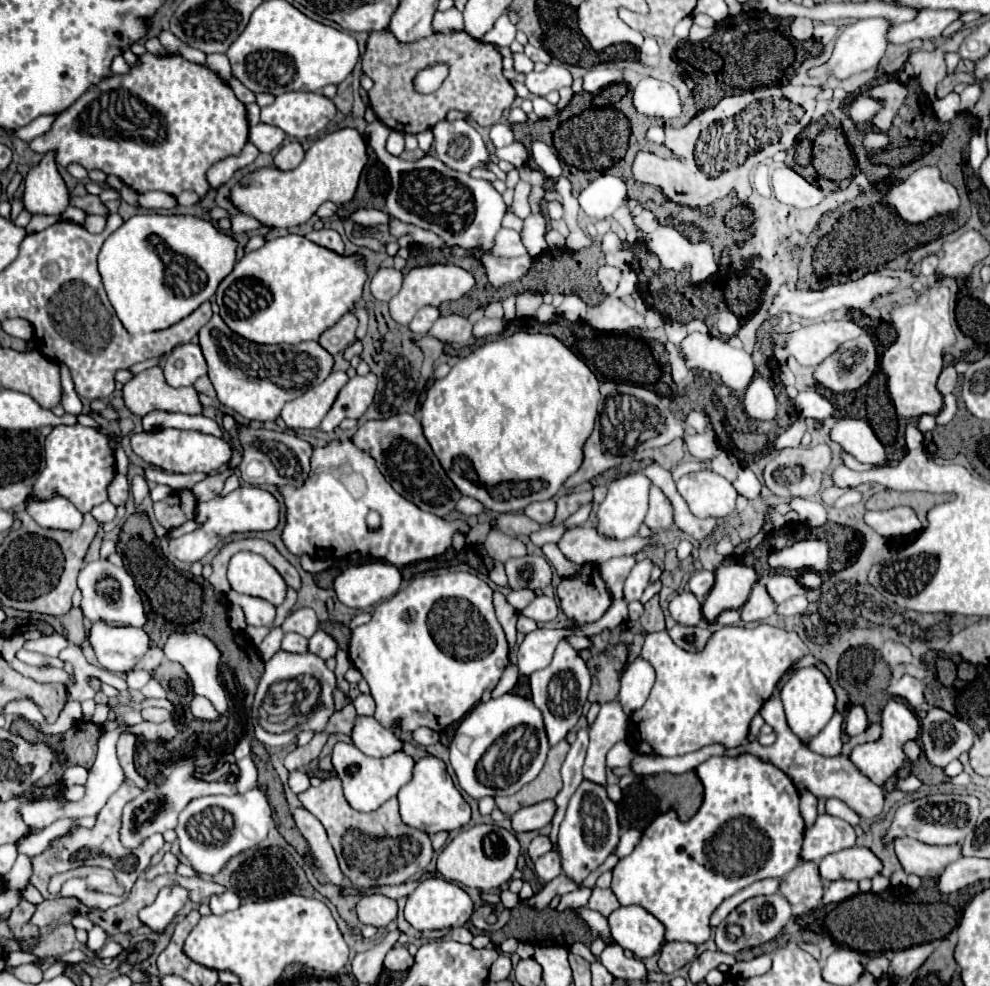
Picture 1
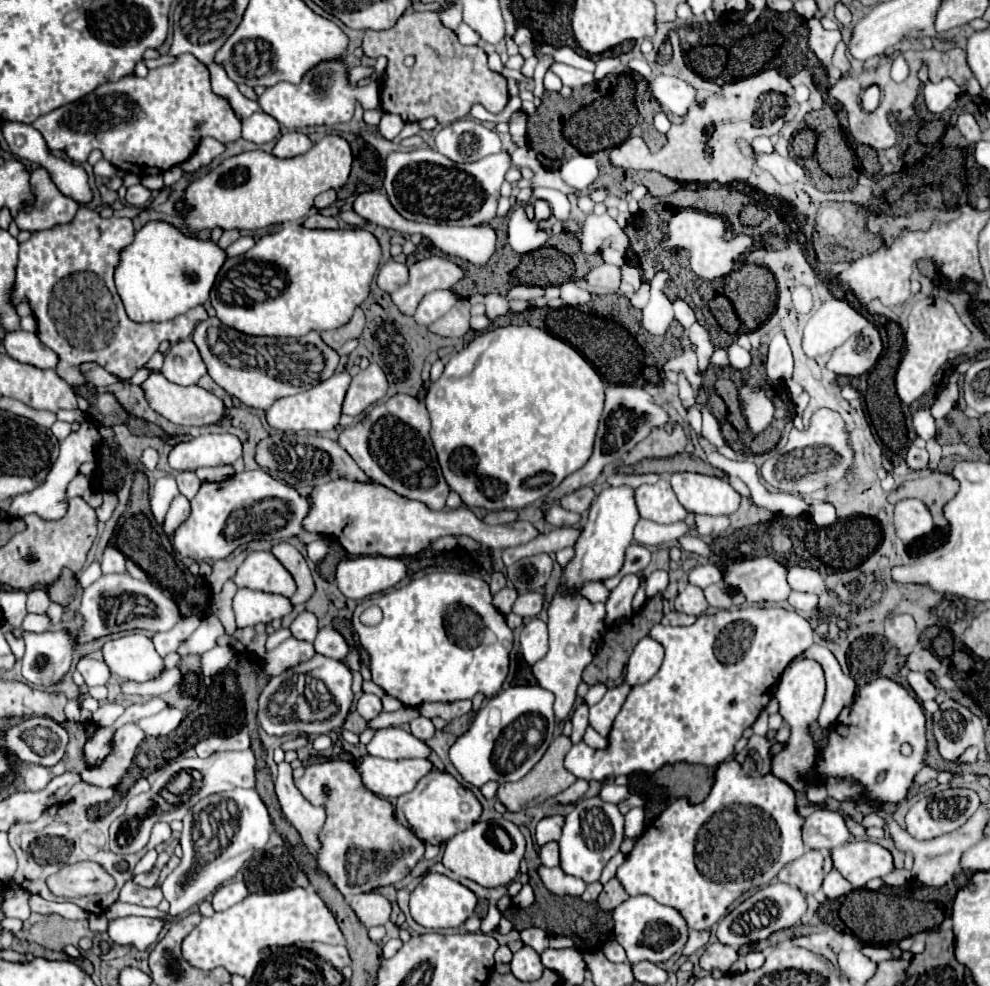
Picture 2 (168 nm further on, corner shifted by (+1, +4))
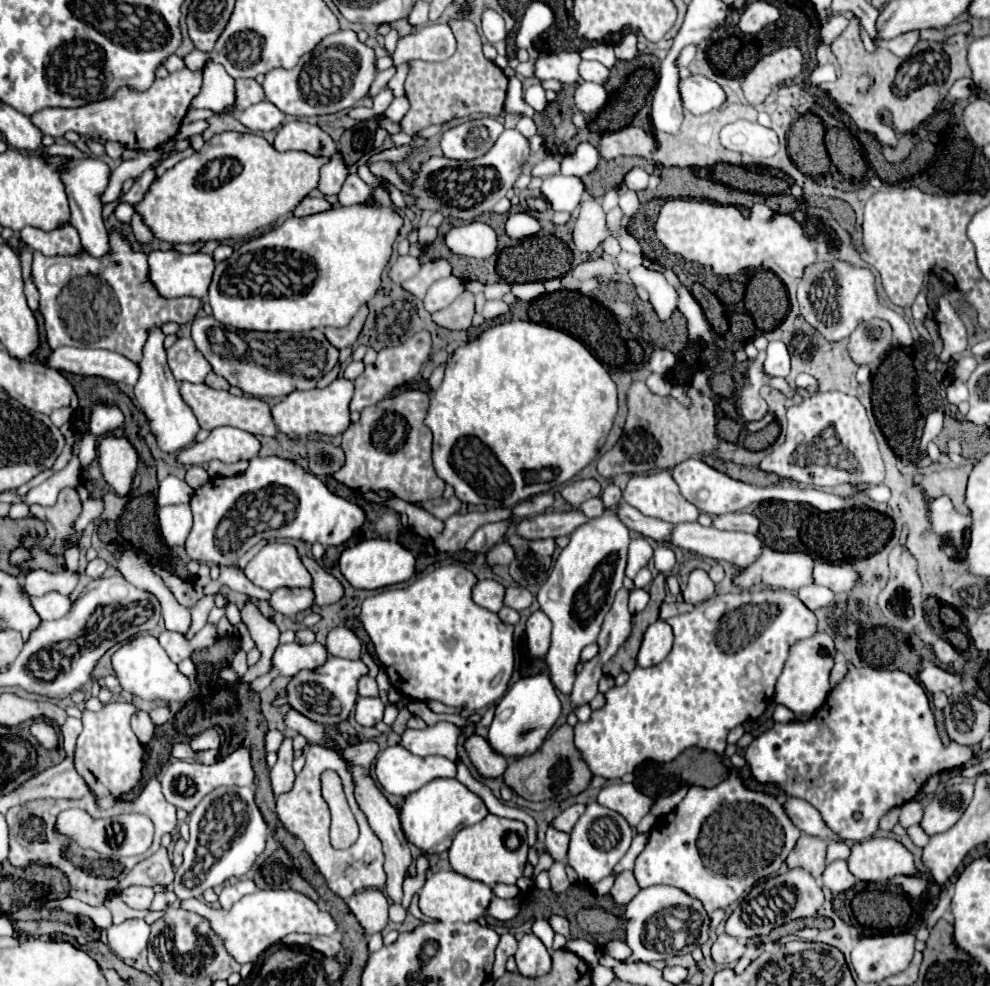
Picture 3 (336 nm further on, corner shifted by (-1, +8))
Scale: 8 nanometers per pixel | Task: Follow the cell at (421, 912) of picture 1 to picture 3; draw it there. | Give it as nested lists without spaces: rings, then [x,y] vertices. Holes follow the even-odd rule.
[[[440,870],[428,876],[422,892],[420,892],[420,910],[424,916],[438,922],[472,922],[478,920],[492,898],[492,888],[484,882],[470,880],[454,870]]]

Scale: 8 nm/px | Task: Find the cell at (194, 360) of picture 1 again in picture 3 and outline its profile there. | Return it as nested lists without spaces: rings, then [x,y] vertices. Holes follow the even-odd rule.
[[[178,338],[168,352],[168,366],[178,382],[204,382],[206,374],[212,370],[202,352],[194,346],[192,338]]]

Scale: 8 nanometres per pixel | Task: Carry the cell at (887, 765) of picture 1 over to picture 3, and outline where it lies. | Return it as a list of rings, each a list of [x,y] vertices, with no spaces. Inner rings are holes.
[[[848,666],[848,676],[828,694],[826,704],[808,722],[774,724],[774,728],[760,734],[746,748],[744,756],[758,782],[772,782],[788,796],[804,798],[820,810],[824,822],[842,840],[862,842],[878,830],[878,820],[884,812],[910,802],[920,792],[928,776],[962,766],[972,758],[972,748],[958,746],[954,742],[950,746],[942,746],[928,696],[906,672]]]

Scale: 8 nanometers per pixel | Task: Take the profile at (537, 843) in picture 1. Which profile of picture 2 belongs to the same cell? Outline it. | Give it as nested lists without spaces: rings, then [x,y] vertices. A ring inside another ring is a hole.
[[[548,816],[542,818],[536,826],[536,842],[538,846],[544,846],[546,842],[558,840],[562,834],[562,824],[564,824],[564,816]]]

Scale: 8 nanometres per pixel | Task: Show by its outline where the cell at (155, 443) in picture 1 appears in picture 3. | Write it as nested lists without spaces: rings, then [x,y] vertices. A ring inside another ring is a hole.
[[[222,426],[222,428],[214,428],[204,442],[194,442],[182,448],[176,454],[176,462],[180,466],[206,464],[210,460],[232,464],[238,460],[254,458],[258,450],[260,450],[260,442],[256,440],[254,434],[244,432],[240,428]]]

